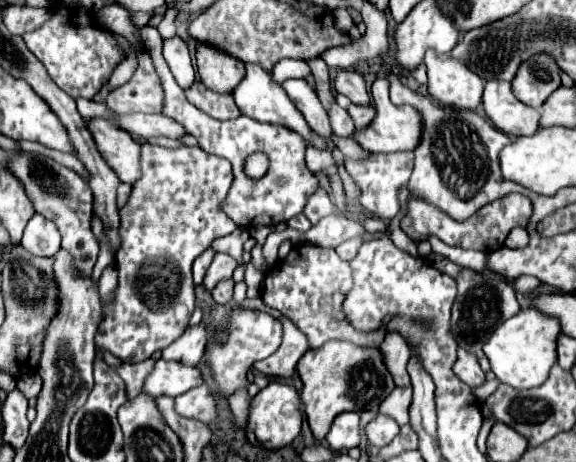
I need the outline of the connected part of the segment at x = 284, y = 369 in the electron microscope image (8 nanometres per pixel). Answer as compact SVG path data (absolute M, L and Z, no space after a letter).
M260 297L254 299L246 299L242 303L242 307L246 309L258 309L258 311L266 311L270 315L274 315L282 325L284 325L284 337L282 337L282 345L278 347L278 351L258 363L254 363L254 367L264 373L264 375L274 375L274 377L292 377L296 371L296 363L298 359L310 349L308 347L308 339L306 335L302 335L302 331L298 331L298 327L294 327L294 323L290 319L286 319L284 315L280 315L276 309L266 307L266 303L262 303Z

